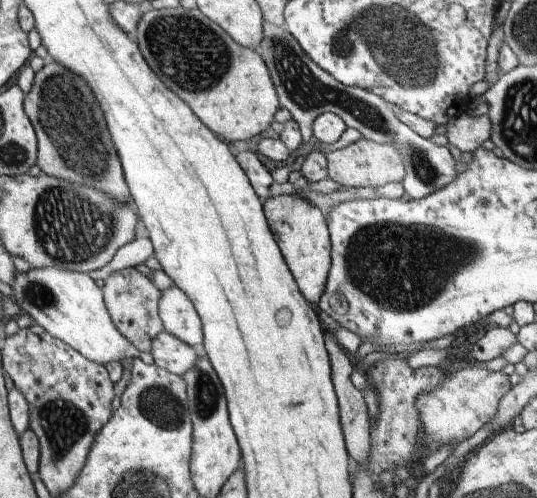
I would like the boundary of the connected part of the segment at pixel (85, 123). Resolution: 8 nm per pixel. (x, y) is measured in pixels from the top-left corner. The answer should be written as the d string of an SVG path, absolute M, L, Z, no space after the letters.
M57 61L45 64L34 76L29 94L24 95L24 111L40 139L37 166L43 174L65 177L77 185L105 189L105 193L113 193L115 203L132 202L124 166L120 154L115 151L115 143L111 143L111 129L105 122L101 103L97 102L96 94L83 77Z

